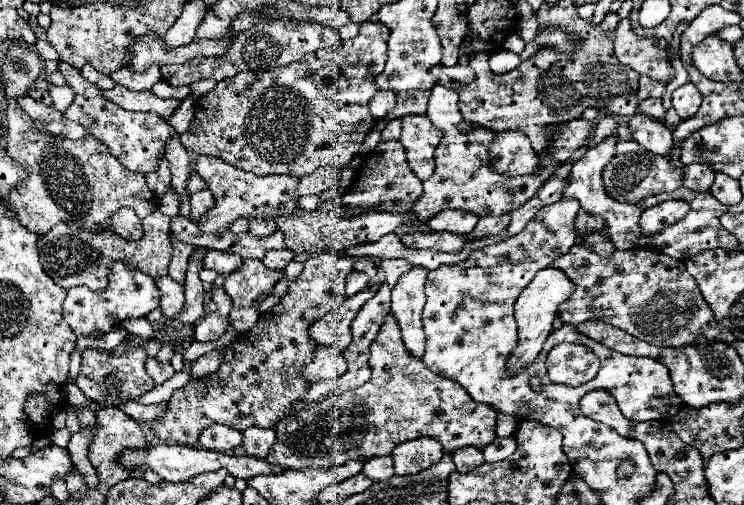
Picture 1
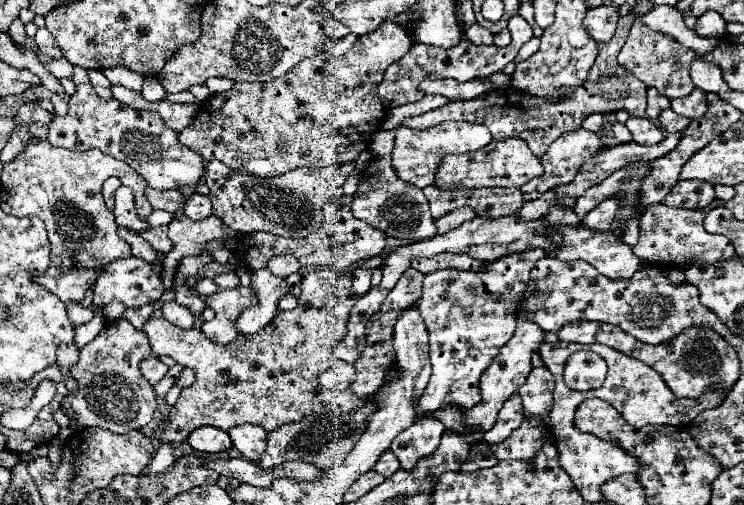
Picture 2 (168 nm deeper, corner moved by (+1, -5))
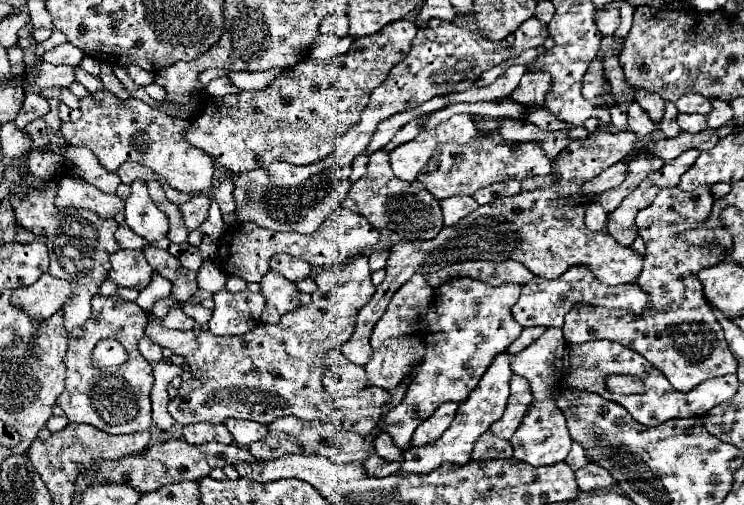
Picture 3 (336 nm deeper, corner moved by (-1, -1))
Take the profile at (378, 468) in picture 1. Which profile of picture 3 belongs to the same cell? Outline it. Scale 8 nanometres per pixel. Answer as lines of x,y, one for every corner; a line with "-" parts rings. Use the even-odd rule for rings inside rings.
388,432
380,434
380,438
376,438
376,454
388,462
404,462
404,452
392,442
392,436

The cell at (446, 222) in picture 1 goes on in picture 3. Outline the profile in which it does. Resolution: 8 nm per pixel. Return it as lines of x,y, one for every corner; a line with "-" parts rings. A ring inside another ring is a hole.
458,194
452,198
440,200
440,208
444,214
444,226
456,226
458,220
462,220
466,214
470,214
478,208
478,202
472,196

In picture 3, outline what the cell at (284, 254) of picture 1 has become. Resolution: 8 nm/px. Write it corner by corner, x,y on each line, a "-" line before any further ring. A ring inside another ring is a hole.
276,254
270,258
270,270
274,272
280,272
284,278
296,282
296,280
302,280
306,276
310,276
310,264
300,260
300,258
294,258
290,254

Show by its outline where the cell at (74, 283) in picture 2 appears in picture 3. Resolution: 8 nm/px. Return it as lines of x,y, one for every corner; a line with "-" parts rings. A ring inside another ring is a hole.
42,274
34,284
18,288
12,294
12,302
20,302
32,318
50,318
66,300
72,298
72,286
68,280
58,280
52,274

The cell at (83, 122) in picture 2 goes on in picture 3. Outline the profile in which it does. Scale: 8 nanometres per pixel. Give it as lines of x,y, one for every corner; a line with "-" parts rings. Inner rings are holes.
108,90
88,92
88,96
80,98
82,116
78,122
62,122
60,134
72,146
86,146
94,152
100,164
108,172
116,172
116,168
128,160
148,166
154,174
164,178
168,186
186,194
198,194
210,188
212,182
212,158
204,154
204,150
194,148
186,142
184,130
190,126
188,120
170,118
166,112
148,106
142,100
128,98
118,100

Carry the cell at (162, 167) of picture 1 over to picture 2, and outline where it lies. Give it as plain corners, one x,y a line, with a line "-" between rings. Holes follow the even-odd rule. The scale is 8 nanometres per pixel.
147,186
145,195
154,210
166,210
170,214
176,214
178,210
182,210
184,202
186,202
184,194
176,192
176,190
164,190
164,192
160,192
160,190

